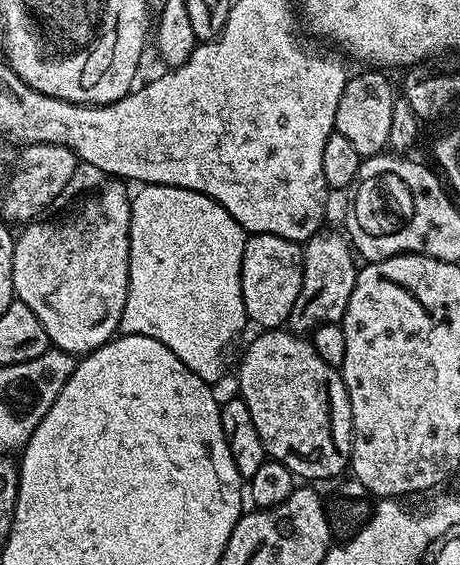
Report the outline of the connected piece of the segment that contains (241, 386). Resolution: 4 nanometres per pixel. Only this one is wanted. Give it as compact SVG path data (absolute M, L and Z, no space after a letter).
M289 328L268 329L257 335L259 337L247 347L238 365L237 392L252 414L256 431L260 431L267 458L279 461L295 478L302 480L303 477L306 483L326 481L329 477L338 477L342 472L347 472L354 424L341 372L335 366L324 363L305 336L291 333Z

